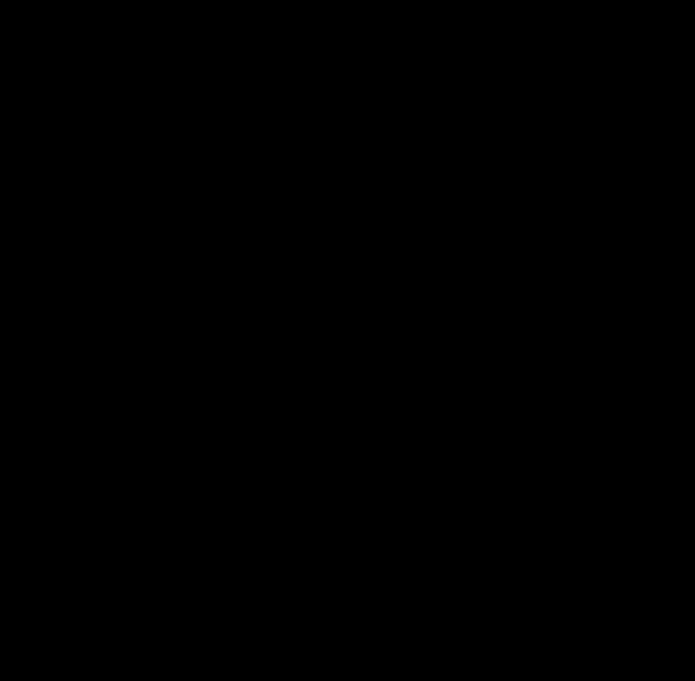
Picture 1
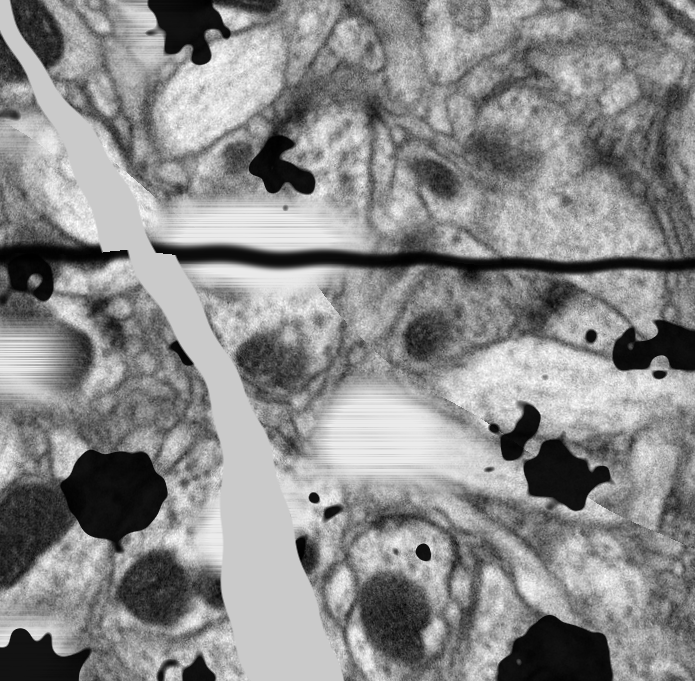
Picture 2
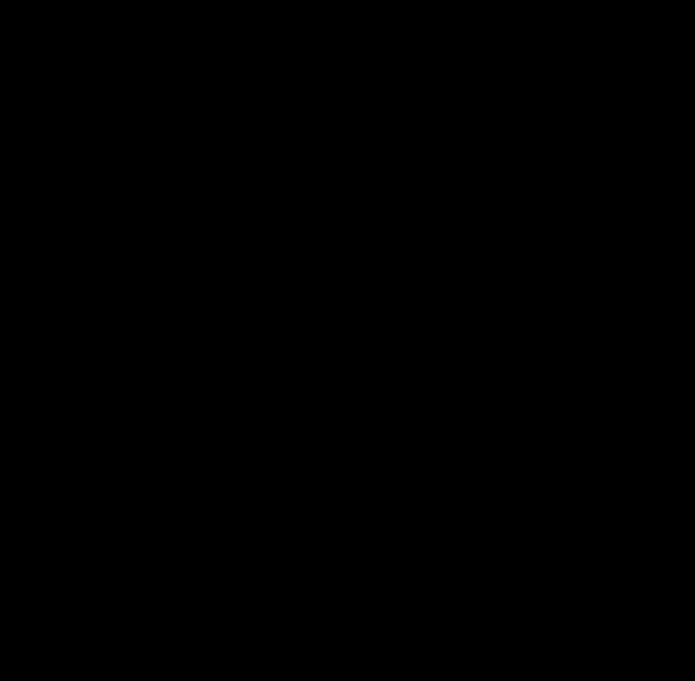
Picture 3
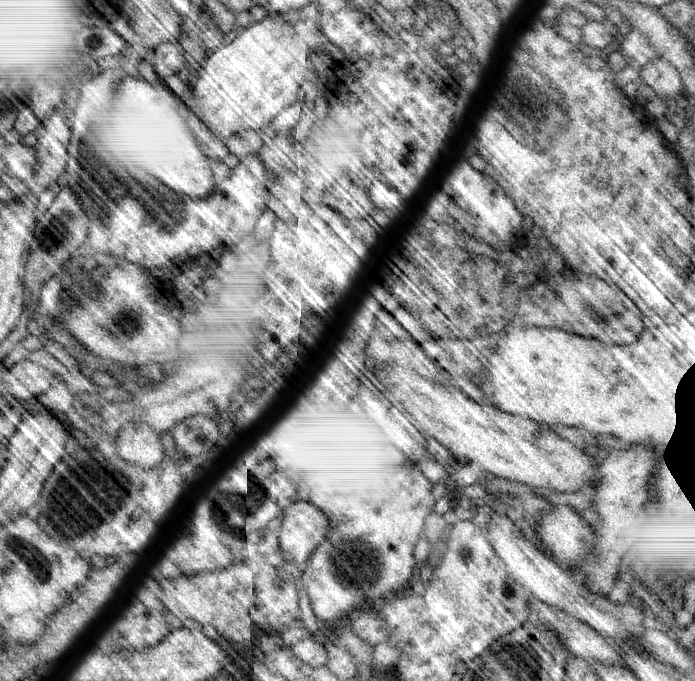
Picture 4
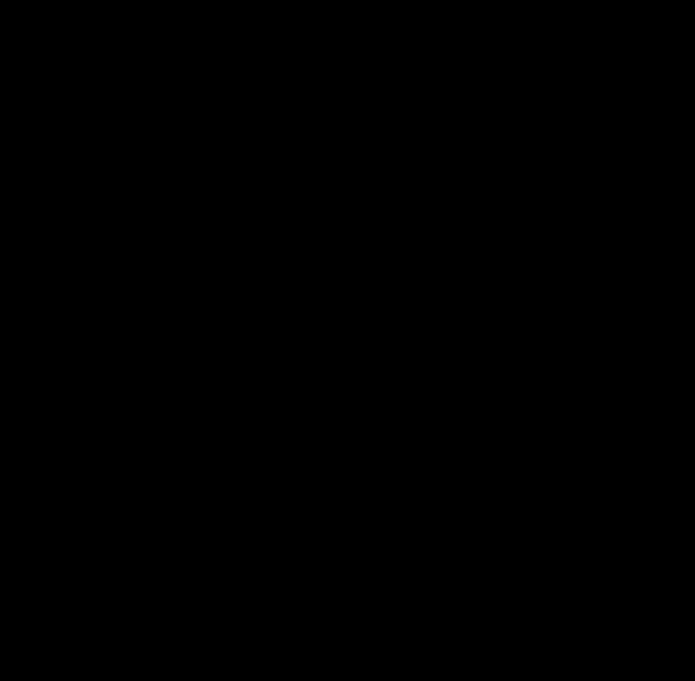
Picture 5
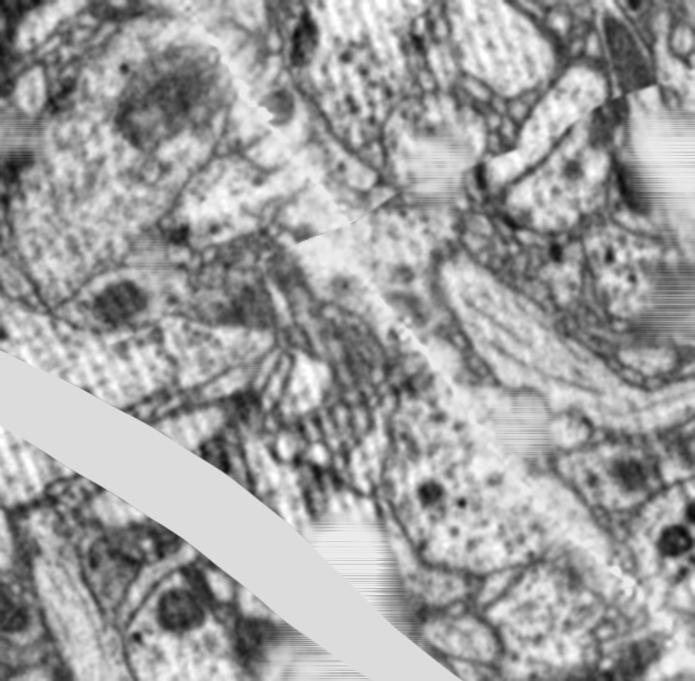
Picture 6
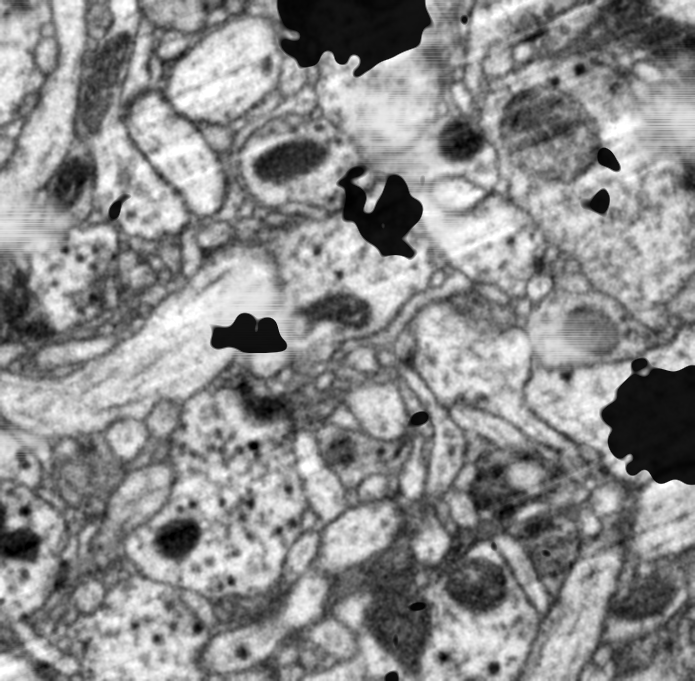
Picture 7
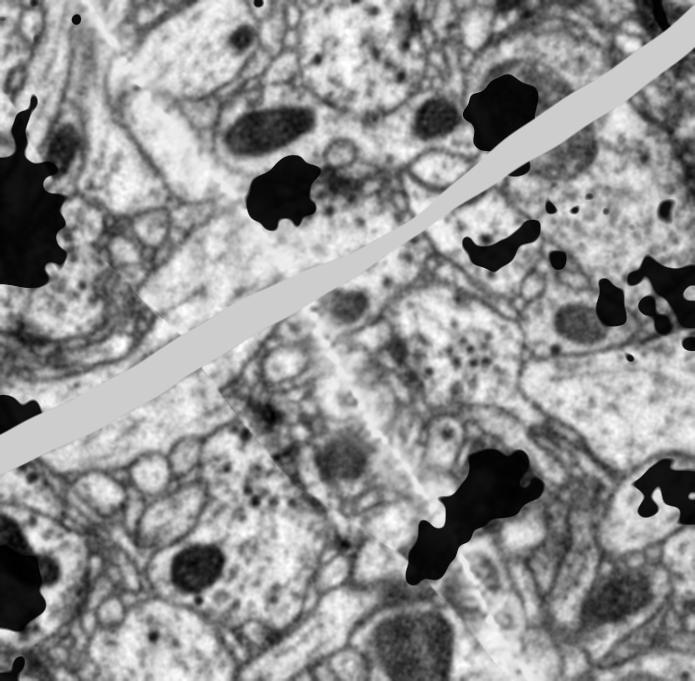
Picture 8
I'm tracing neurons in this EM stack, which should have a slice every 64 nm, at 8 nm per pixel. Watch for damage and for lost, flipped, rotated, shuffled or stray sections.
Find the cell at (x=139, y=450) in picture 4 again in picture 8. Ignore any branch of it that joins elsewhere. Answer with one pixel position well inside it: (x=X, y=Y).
(x=150, y=473)

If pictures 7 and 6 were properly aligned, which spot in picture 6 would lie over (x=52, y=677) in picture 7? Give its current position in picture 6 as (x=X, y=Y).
(x=636, y=655)

